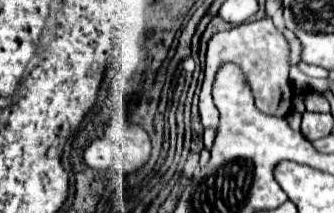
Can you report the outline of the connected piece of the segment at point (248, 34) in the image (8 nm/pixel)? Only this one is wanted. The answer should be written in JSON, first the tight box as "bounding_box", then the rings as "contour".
{"bounding_box":[200,17,292,129],"contour":[[[264,17],[260,21],[252,21],[252,23],[242,23],[230,31],[222,31],[216,33],[210,43],[208,43],[208,51],[206,51],[206,69],[204,69],[204,83],[202,83],[202,91],[200,91],[200,117],[202,117],[202,125],[208,129],[218,129],[220,123],[220,115],[218,115],[218,107],[212,101],[212,87],[214,87],[214,73],[218,73],[218,67],[222,63],[238,63],[238,67],[242,67],[246,81],[250,83],[252,95],[256,105],[260,107],[260,111],[270,113],[270,115],[288,115],[292,109],[292,85],[288,79],[288,71],[290,71],[290,47],[286,37],[274,27],[270,17]]]}

